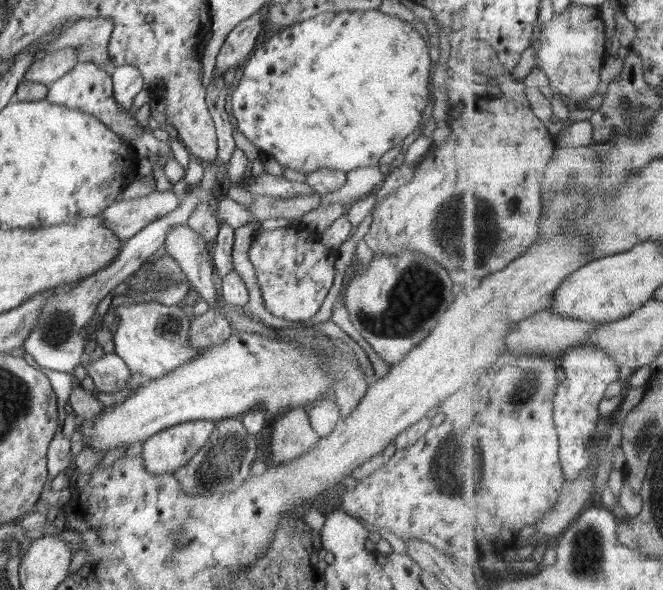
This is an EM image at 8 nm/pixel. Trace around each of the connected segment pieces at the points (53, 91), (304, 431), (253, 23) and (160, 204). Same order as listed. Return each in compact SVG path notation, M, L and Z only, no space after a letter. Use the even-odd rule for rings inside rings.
M93 62L77 63L64 76L48 84L49 91L47 92L46 100L57 105L64 105L70 108L76 107L83 113L95 116L110 130L127 140L138 138L145 131L138 126L135 111L131 109L124 110L114 98L112 73L99 68Z
M294 408L275 418L272 427L273 464L286 463L312 450L321 436L311 427L305 408Z
M266 4L264 9L245 18L226 37L217 54L213 76L225 73L229 68L237 68L240 62L250 55L262 28L265 26L264 16L269 5Z
M152 191L146 196L114 202L100 214L102 225L122 242L128 241L142 228L174 212L182 200L173 191Z

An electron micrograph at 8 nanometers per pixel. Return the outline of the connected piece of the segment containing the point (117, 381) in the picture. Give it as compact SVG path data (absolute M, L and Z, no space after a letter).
M115 353L104 354L89 362L86 369L93 378L96 391L116 392L129 386L131 370Z

